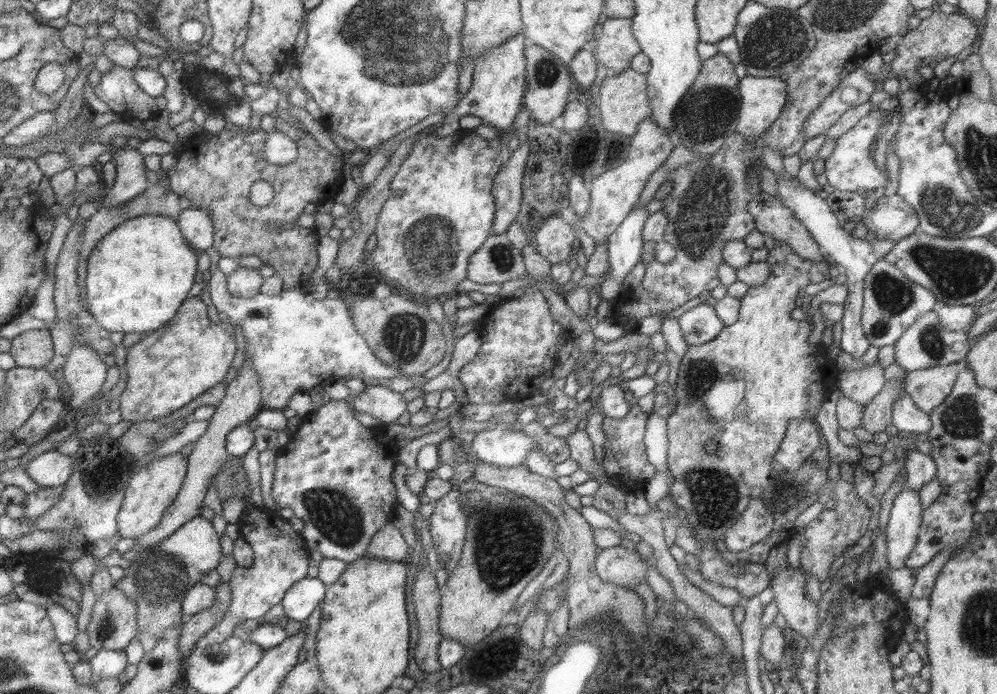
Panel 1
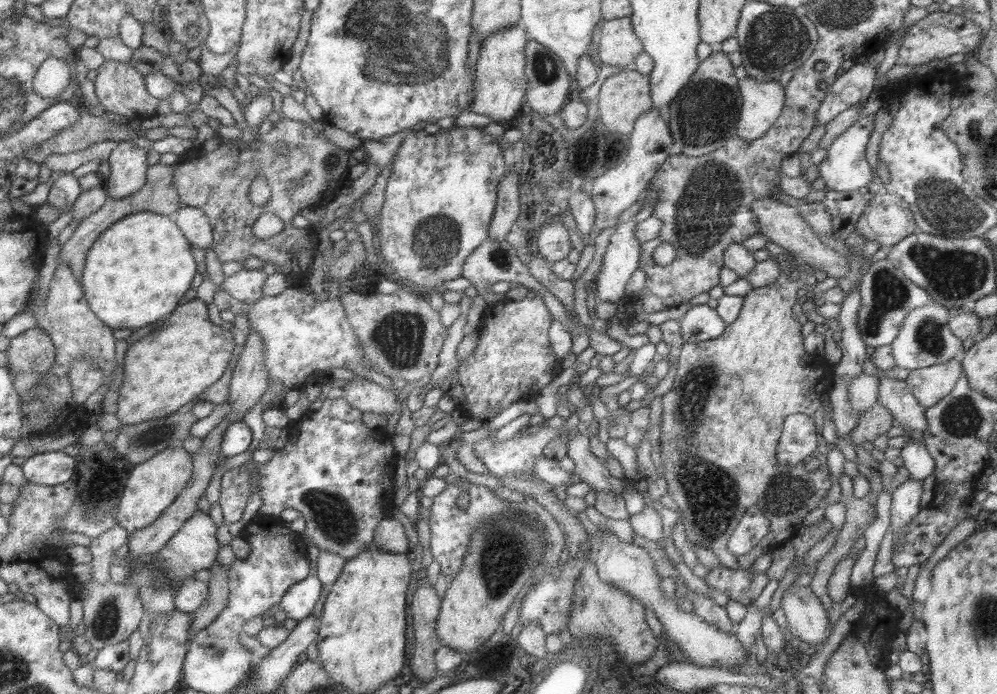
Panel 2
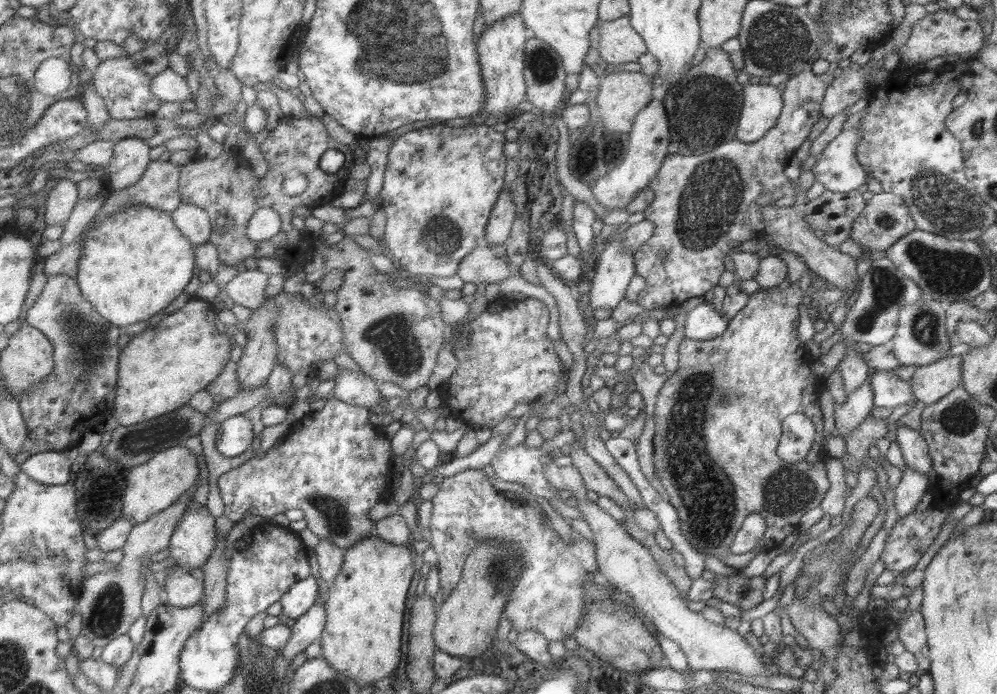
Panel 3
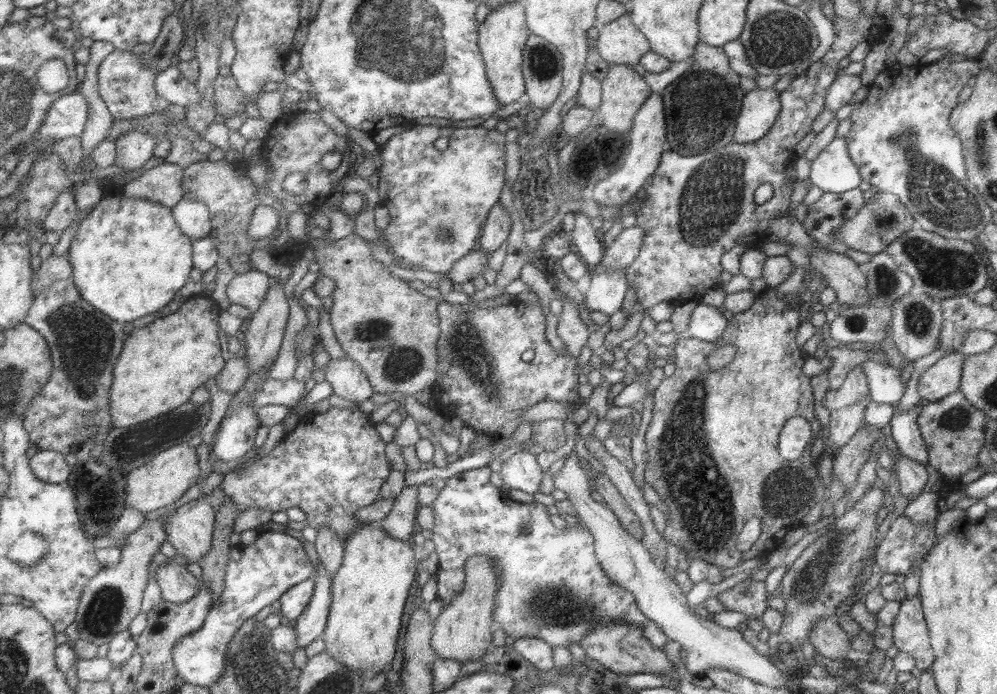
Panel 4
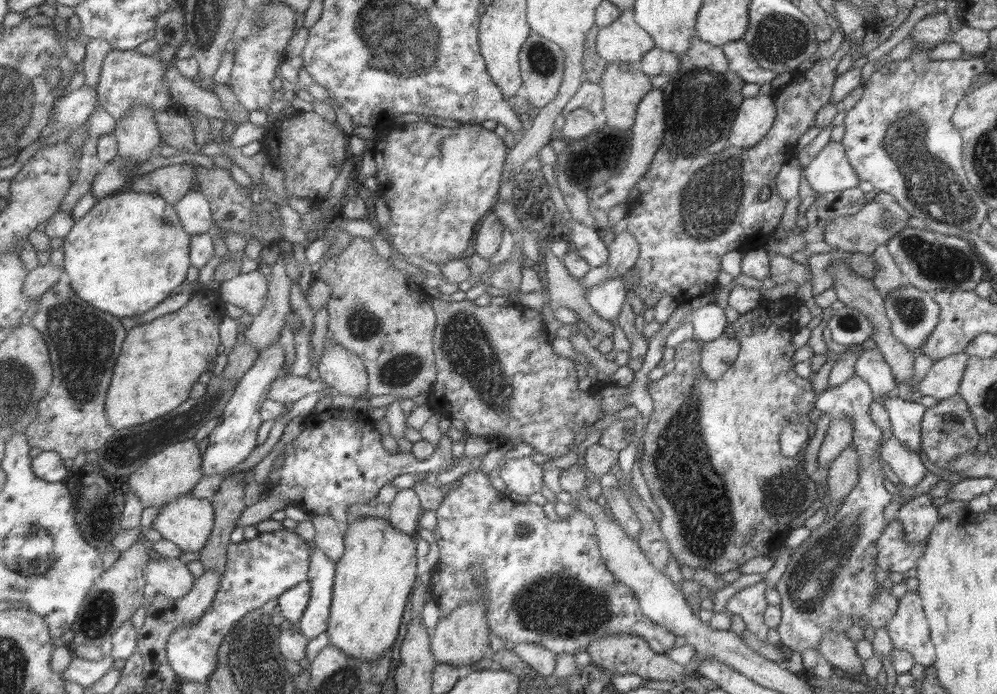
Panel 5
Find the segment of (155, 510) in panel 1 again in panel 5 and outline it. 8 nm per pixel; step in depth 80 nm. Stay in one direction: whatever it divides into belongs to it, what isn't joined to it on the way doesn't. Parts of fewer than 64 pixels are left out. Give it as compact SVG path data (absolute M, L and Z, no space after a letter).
M187 439L169 445L165 450L152 456L137 472L128 478L128 484L144 502L145 508L159 508L188 495L203 478L204 455L199 450L197 439Z

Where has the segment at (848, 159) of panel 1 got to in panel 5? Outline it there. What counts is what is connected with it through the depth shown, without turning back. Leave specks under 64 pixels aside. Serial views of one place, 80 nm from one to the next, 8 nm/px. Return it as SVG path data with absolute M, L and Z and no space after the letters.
M838 141L827 142L802 171L816 194L853 188L860 180L847 162L843 145Z

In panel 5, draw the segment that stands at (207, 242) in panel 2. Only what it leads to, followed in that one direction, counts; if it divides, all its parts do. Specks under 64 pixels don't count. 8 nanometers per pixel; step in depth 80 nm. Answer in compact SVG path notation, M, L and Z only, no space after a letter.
M191 190L174 207L179 213L185 229L192 236L205 234L211 226L214 226L211 203L199 190Z

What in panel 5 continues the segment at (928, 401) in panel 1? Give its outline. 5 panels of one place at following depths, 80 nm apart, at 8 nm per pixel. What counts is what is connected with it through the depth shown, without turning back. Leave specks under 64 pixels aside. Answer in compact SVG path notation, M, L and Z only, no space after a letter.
M962 351L936 360L918 382L916 395L932 396L938 401L951 398L958 392L967 359Z

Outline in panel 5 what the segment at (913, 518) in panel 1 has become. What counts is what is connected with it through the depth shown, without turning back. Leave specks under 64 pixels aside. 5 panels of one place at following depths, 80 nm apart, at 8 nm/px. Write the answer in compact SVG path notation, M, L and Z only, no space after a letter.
M895 437L886 438L878 448L878 456L889 466L900 486L916 485L925 476L919 455Z

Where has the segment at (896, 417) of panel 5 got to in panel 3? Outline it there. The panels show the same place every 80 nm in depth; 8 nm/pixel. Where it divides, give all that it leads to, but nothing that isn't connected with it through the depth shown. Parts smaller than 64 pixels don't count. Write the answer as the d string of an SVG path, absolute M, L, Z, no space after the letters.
M894 424L895 442L900 448L904 463L910 469L926 474L932 468L925 439L906 425Z

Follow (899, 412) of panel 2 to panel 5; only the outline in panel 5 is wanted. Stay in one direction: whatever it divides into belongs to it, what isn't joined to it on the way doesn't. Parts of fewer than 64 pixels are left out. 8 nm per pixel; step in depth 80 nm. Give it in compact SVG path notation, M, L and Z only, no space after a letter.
M876 349L859 352L853 358L851 369L852 373L869 385L875 400L877 398L881 400L883 397L896 392L897 384L893 380L889 365Z

